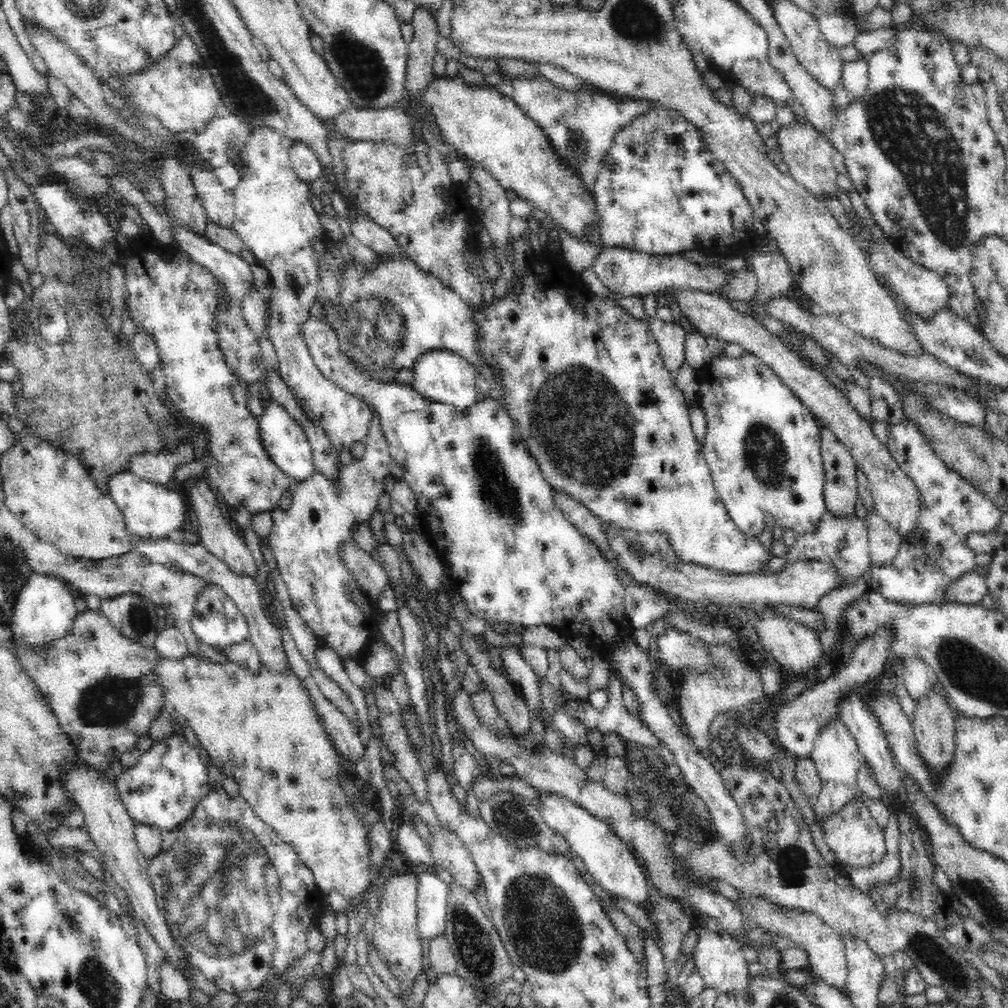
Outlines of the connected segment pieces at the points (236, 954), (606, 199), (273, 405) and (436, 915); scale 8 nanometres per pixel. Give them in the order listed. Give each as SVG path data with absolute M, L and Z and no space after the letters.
M222 787L211 788L178 828L163 833L162 850L151 860L148 871L156 891L160 911L166 918L168 927L172 931L172 937L184 947L184 950L188 951L188 955L192 957L193 966L200 970L202 975L211 981L219 991L226 993L241 993L248 989L256 990L261 986L266 987L270 979L280 976L289 966L306 956L309 951L306 934L308 934L308 930L318 927L324 914L323 910L318 907L319 900L323 896L318 894L314 872L302 861L296 850L279 837L278 831L256 815L239 792L230 795Z
M650 105L646 112L618 129L592 189L601 216L601 241L608 247L666 256L694 250L698 240L702 250L714 250L756 237L754 209L738 181L715 160L701 130L678 111L662 105Z
M264 400L262 404L264 410L258 418L261 425L262 441L270 458L296 485L312 478L314 472L317 471L316 465L314 465L313 448L310 446L309 439L301 424L274 400L269 402Z
M418 873L417 878L418 929L421 938L430 941L445 934L451 884L435 873Z

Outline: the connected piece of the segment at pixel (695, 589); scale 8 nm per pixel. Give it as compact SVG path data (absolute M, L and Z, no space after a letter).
M605 527L606 535L610 539L612 551L618 555L618 561L622 566L632 573L637 584L660 589L672 593L680 598L686 598L694 602L702 603L704 606L716 607L728 603L782 603L798 607L813 607L820 602L821 598L828 596L833 590L842 586L838 567L832 563L818 559L798 559L788 562L782 570L766 574L730 575L716 572L694 563L674 564L668 570L658 559L650 559L645 556L639 562L635 558L629 543L621 536L616 535L610 528Z

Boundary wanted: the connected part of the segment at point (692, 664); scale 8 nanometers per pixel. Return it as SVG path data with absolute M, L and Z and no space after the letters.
M666 629L657 638L658 654L662 663L678 670L708 668L706 644L690 634L676 629Z

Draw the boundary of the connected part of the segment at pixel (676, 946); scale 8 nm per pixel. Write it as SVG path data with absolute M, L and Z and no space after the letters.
M652 892L653 900L658 900L658 914L650 914L653 922L658 926L660 942L658 946L664 955L666 968L674 966L680 960L680 948L686 934L692 930L692 920L687 916L685 908L658 894Z

